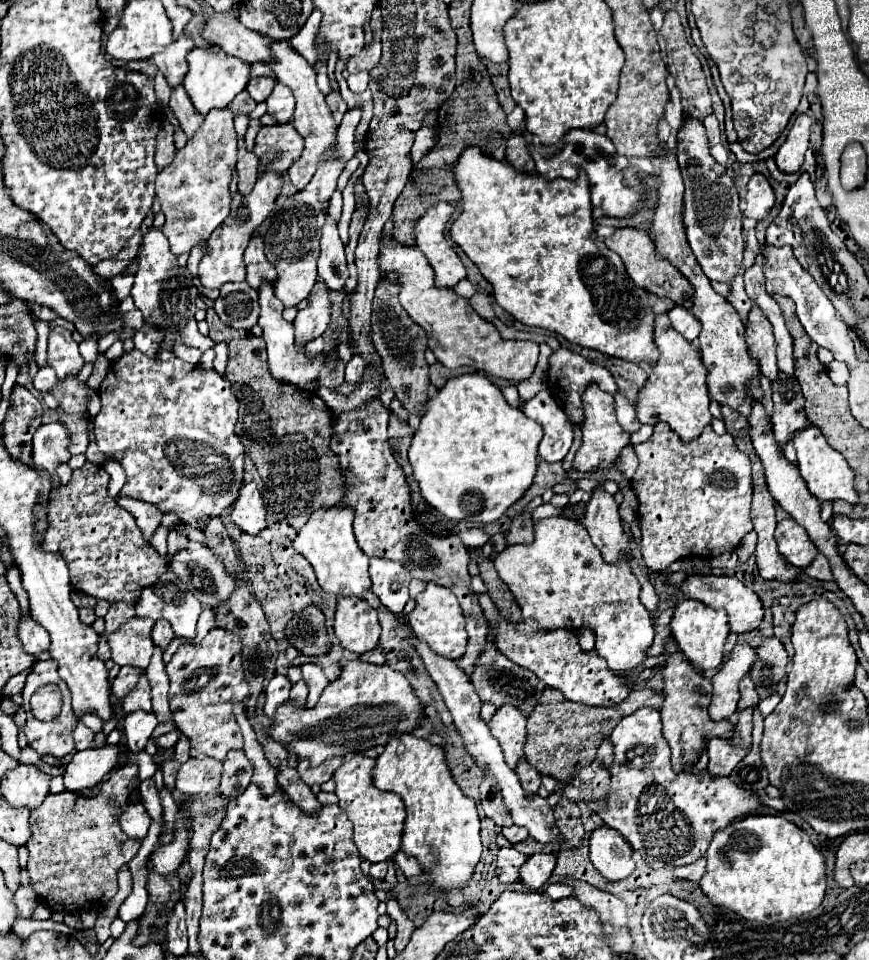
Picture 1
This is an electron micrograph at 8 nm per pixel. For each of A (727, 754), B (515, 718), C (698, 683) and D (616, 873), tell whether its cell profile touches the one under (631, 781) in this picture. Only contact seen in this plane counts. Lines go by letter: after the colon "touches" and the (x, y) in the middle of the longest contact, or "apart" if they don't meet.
A: touches (715, 776)
B: apart
C: touches (670, 747)
D: touches (622, 836)

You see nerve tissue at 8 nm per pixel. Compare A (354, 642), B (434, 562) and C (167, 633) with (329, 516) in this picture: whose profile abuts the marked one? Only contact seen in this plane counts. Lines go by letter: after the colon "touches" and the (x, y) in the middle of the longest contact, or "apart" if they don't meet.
A: touches (351, 597)
B: touches (353, 530)
C: apart

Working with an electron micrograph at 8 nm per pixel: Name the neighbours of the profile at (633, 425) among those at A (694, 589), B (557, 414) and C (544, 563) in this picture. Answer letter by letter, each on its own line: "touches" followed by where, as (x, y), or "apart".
A: apart
B: apart
C: apart

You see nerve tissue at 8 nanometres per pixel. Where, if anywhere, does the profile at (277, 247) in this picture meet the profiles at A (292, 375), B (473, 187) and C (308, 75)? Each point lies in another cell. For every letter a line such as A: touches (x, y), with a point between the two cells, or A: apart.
A: touches (277, 297)
B: apart
C: touches (321, 158)

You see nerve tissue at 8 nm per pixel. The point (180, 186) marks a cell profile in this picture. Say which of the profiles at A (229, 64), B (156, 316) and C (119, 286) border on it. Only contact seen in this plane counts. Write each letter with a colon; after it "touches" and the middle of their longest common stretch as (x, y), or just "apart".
A: touches (215, 108)
B: touches (168, 242)
C: apart

